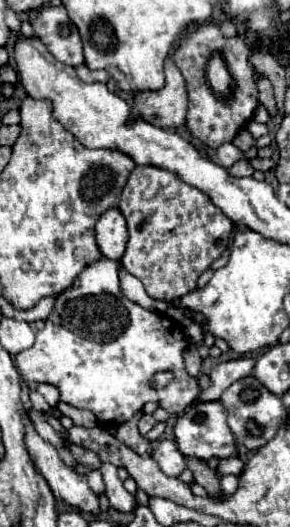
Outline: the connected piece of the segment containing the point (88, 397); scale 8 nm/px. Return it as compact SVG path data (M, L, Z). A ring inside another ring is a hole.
M104 256L94 264L86 266L76 276L74 284L66 288L66 292L60 292L56 296L56 306L48 316L46 326L36 332L36 342L32 348L16 354L16 366L26 382L46 382L56 386L60 390L62 402L80 410L90 410L102 426L120 426L128 422L138 410L142 410L146 402L156 402L170 414L182 414L200 392L198 380L190 376L184 366L182 354L188 348L188 338L180 326L176 330L172 320L138 306L122 294L118 266L120 262L106 260ZM160 370L170 370L174 374L174 380L166 388L156 390L148 382L152 374Z

